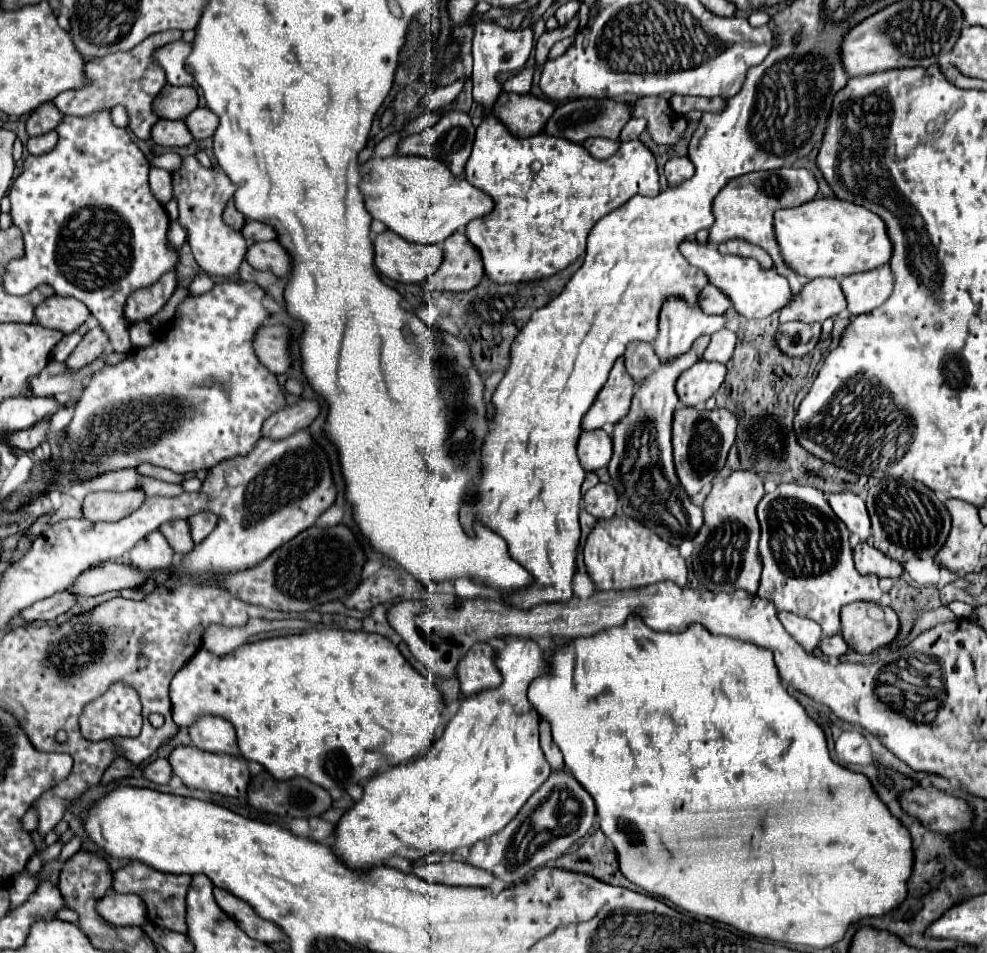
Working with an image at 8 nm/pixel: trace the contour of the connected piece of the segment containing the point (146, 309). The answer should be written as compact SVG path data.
M165 273L165 277L157 281L157 285L151 285L149 289L139 289L137 293L133 293L125 305L127 323L133 325L139 321L147 321L169 301L175 287L177 287L175 273Z

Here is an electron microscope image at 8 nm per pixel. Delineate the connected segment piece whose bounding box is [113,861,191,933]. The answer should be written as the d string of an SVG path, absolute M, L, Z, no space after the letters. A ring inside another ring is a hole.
M137 861L127 863L123 869L113 873L113 889L117 893L135 893L139 895L149 913L149 921L157 927L165 927L171 931L187 933L185 925L185 909L187 909L187 891L191 887L191 875L171 875L171 873L157 873L147 865L137 865Z

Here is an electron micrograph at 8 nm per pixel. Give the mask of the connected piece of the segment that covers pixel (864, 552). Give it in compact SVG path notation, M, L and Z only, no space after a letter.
M861 541L853 547L853 557L855 557L855 567L859 573L867 575L873 573L877 577L899 577L903 567L901 563L885 557L881 551L877 551L871 543Z

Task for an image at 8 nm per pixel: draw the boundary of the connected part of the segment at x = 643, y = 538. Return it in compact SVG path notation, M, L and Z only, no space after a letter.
M625 513L611 519L597 519L587 537L583 555L587 573L597 589L631 589L661 581L673 581L677 585L687 583L687 565L679 549Z

